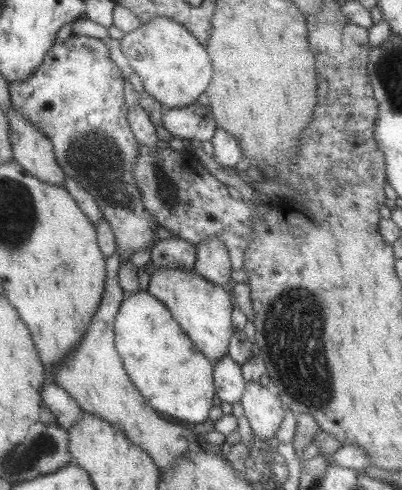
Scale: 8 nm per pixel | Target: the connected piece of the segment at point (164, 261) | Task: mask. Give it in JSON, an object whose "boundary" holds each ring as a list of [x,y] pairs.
{"boundary":[[[178,237],[156,240],[150,248],[149,267],[167,267],[191,271],[194,268],[196,246]]]}

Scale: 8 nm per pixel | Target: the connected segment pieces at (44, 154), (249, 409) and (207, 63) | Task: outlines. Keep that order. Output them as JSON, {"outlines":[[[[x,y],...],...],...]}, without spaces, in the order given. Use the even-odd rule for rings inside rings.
{"outlines":[[[[12,106],[4,114],[9,122],[13,160],[39,181],[63,185],[65,174],[55,161],[51,141],[29,124],[29,121],[25,121],[25,117]]],[[[246,382],[239,402],[257,443],[275,437],[285,416],[285,406],[279,398],[258,382]]],[[[155,18],[124,33],[120,51],[138,75],[144,91],[161,103],[163,108],[190,105],[199,94],[205,92],[212,77],[212,64],[206,46],[183,25],[169,18]]]]}

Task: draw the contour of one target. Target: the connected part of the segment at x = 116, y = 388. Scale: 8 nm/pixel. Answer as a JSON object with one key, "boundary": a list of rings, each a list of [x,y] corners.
{"boundary":[[[114,253],[106,258],[106,280],[97,311],[93,313],[89,327],[77,347],[57,363],[53,382],[69,393],[83,413],[101,417],[103,421],[119,429],[133,445],[139,445],[145,454],[153,459],[159,472],[163,473],[173,465],[171,464],[173,459],[185,455],[193,444],[199,441],[199,438],[197,432],[171,424],[157,416],[157,411],[147,404],[125,373],[123,363],[114,346],[115,333],[113,333],[114,318],[120,302],[126,296],[118,284],[119,257],[120,254]]]}

